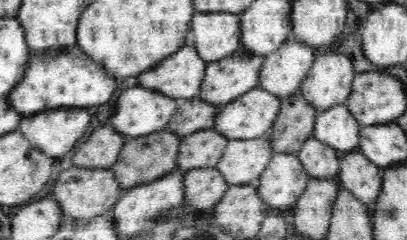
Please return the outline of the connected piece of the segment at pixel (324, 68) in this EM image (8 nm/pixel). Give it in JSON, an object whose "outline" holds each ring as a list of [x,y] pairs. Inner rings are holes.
{"outline":[[[345,49],[338,50],[334,54],[316,56],[313,67],[301,84],[299,92],[318,112],[329,110],[337,104],[345,105],[352,91],[353,73],[352,58]]]}

